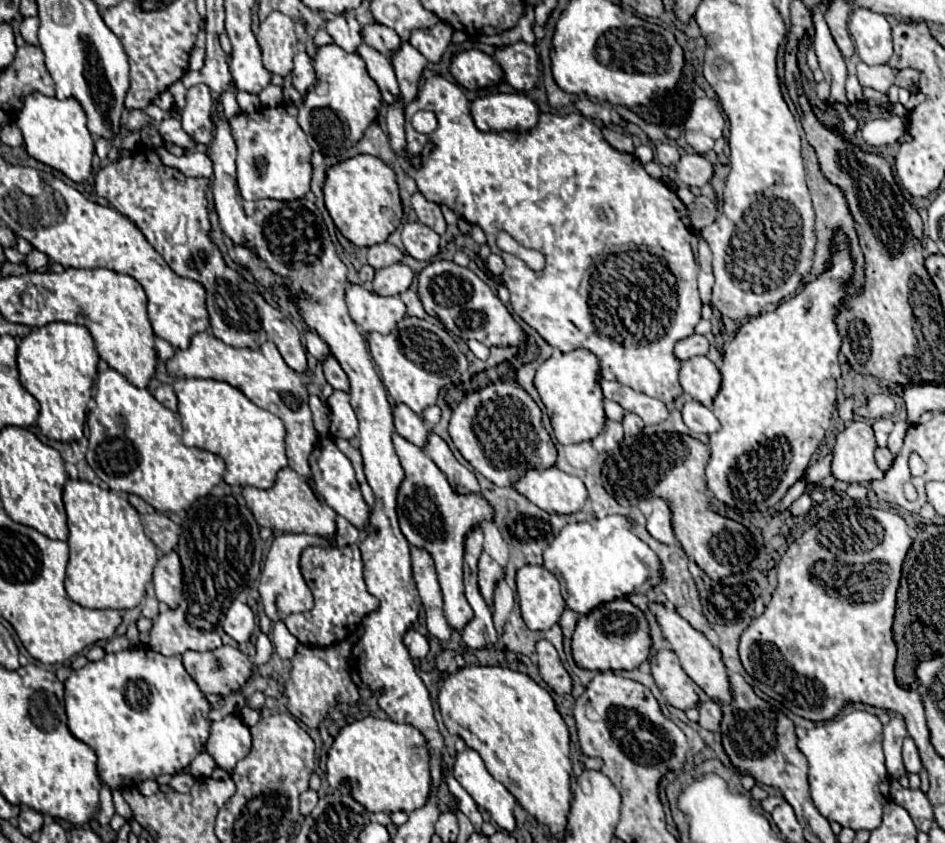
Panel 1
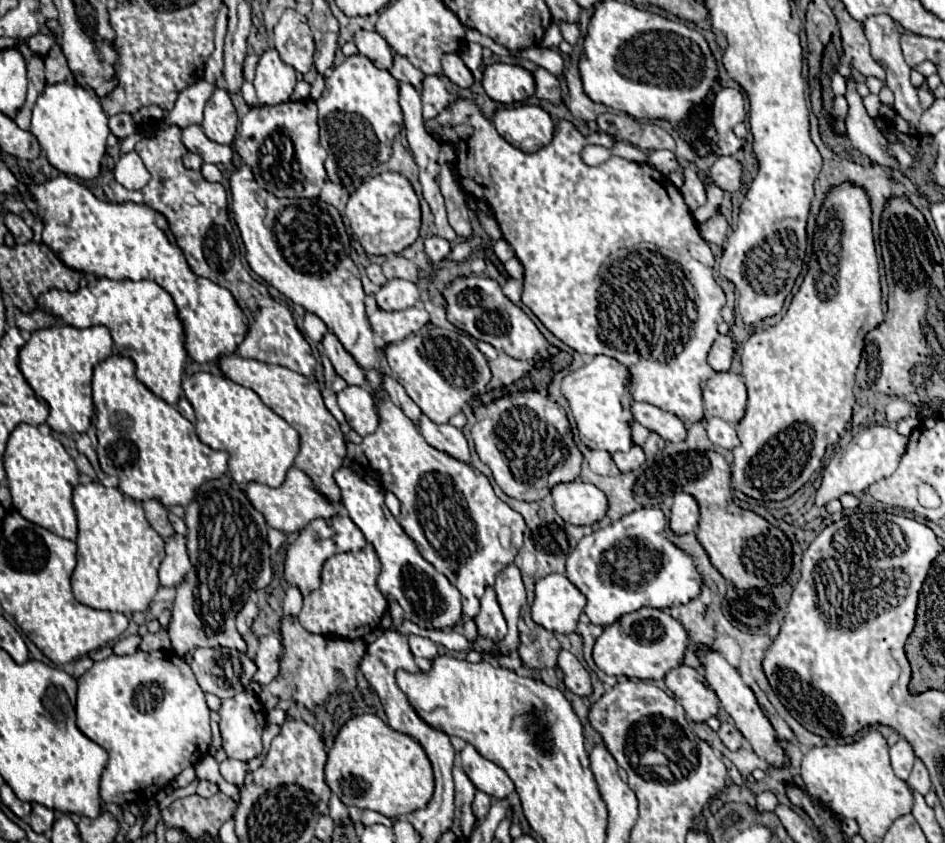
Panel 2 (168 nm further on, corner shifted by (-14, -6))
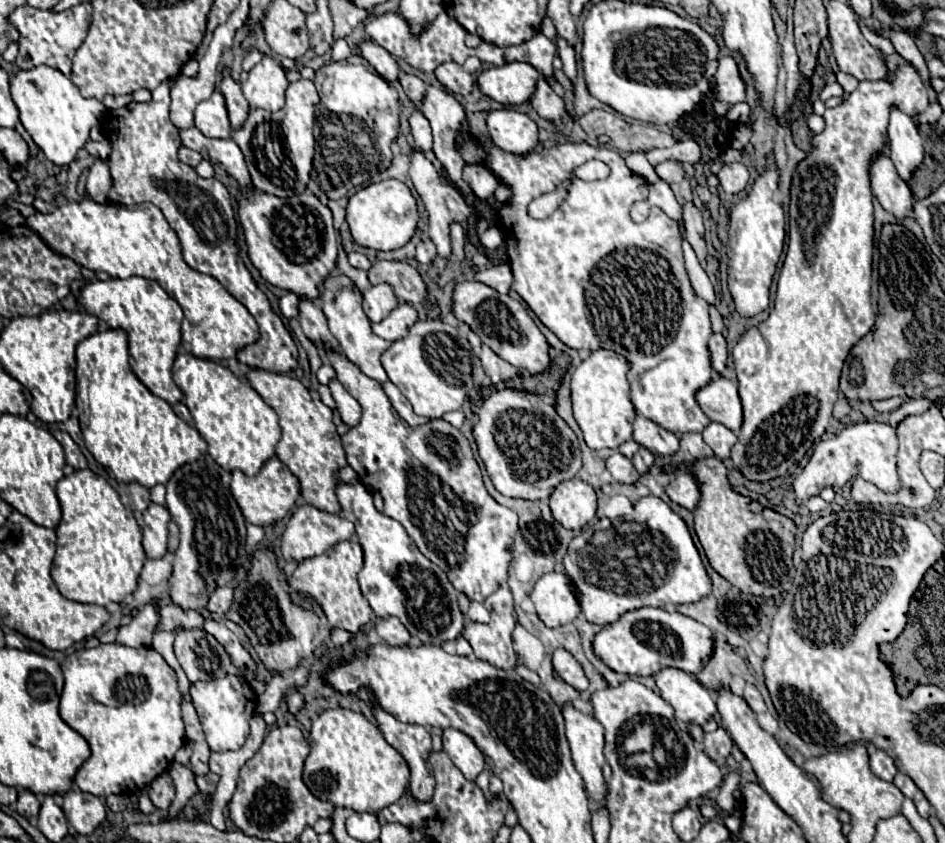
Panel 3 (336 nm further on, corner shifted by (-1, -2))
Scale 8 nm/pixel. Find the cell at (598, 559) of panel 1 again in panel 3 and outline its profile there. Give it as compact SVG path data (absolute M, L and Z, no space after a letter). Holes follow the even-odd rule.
M644 497L634 505L634 515L628 515L622 519L624 525L630 523L632 527L628 531L622 531L618 539L620 543L614 543L614 547L608 547L612 543L600 543L596 545L592 541L592 531L582 533L572 539L568 547L568 555L564 557L564 569L566 575L576 585L580 607L584 617L590 623L596 625L610 625L620 619L620 615L640 609L640 607L668 607L668 605L690 605L698 603L712 591L712 581L702 565L702 559L694 547L692 535L686 527L686 521L662 499L658 497Z

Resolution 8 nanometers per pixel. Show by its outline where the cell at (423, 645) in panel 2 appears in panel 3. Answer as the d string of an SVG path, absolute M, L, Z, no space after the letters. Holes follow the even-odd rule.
M384 617L378 619L376 623L376 633L388 643L388 645L408 645L410 633L406 631L406 627L400 623L398 617Z

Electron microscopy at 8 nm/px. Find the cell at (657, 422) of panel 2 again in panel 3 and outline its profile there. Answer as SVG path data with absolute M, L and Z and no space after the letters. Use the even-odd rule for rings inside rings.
M640 415L634 421L634 441L658 457L668 457L678 451L678 437L674 433Z

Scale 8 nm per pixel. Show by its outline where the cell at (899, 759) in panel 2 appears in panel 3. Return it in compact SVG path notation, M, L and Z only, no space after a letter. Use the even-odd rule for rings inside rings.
M876 751L872 757L870 757L870 769L876 777L884 779L884 781L892 781L894 775L896 775L896 765L892 761L892 757L888 757L884 751Z

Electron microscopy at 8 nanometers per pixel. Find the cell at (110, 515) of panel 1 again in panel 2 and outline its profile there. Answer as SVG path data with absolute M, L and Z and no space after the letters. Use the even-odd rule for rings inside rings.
M99 481L77 485L73 505L79 523L77 567L71 575L75 599L103 611L147 611L159 589L157 571L165 555L165 541L147 523L143 507L119 489L107 489Z

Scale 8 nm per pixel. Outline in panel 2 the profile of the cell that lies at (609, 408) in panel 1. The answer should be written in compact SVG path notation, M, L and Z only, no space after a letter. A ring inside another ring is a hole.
M631 421L631 433L633 433L633 443L639 443L639 445L643 445L649 435L649 431L639 421Z

